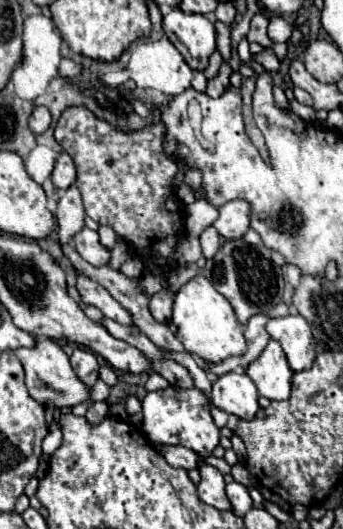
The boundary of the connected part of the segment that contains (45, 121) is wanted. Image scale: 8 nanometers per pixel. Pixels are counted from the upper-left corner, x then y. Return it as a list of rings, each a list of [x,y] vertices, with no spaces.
[[[44,106],[35,107],[30,118],[29,128],[34,134],[45,132],[52,123],[52,117],[49,110]]]

